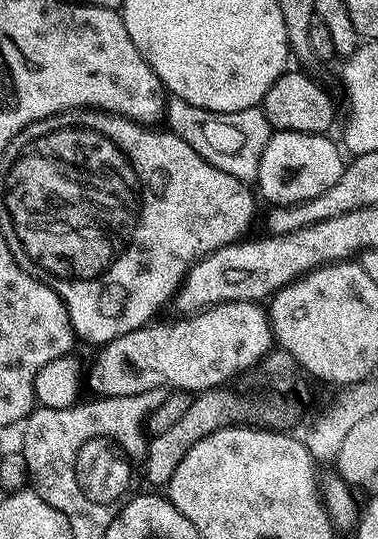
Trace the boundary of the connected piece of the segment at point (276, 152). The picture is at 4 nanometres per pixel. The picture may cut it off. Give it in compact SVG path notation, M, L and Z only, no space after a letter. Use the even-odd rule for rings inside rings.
M274 131L268 139L268 147L264 147L264 155L260 155L260 171L256 182L257 192L274 205L291 205L304 199L316 199L316 195L324 195L328 187L336 184L344 168L343 150L337 140L329 141L329 136L321 133L297 133L296 131Z

